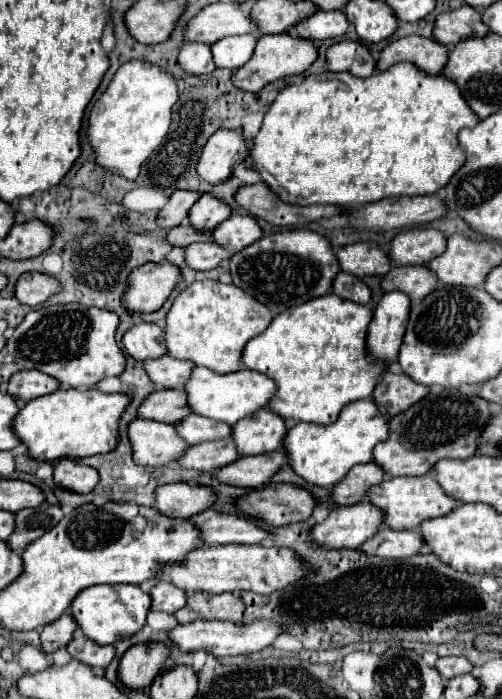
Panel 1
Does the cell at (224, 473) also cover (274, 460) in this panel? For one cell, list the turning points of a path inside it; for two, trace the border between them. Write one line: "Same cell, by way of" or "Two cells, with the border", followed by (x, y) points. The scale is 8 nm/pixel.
Same cell, by way of (266, 473)

